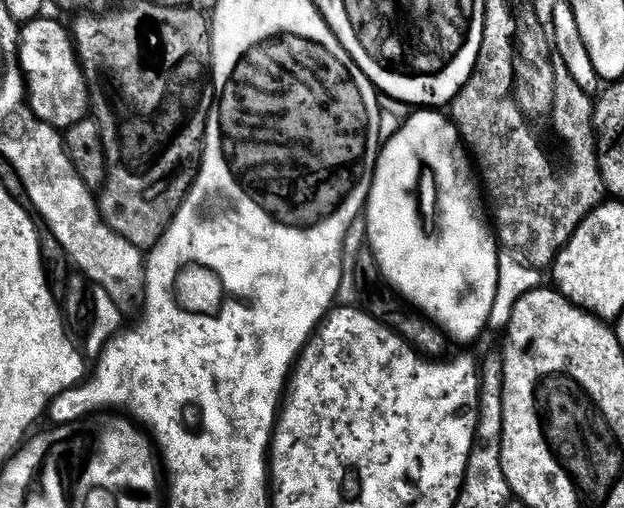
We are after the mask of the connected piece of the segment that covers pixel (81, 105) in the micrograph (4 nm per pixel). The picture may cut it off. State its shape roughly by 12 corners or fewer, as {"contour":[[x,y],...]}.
{"contour":[[39,16],[18,54],[33,115],[59,131],[91,95],[71,32]]}

